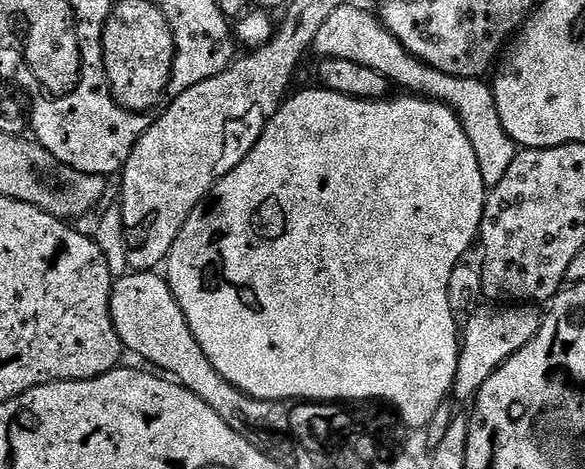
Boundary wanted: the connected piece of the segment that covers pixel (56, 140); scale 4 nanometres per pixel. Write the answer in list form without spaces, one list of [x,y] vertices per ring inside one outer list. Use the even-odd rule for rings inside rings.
[[[80,65],[80,82],[73,93],[53,96],[48,105],[52,113],[34,117],[35,144],[41,145],[53,162],[61,161],[65,170],[103,178],[108,173],[119,174],[147,130],[140,117],[120,117],[112,109],[115,99],[108,97],[108,88],[100,65]]]

